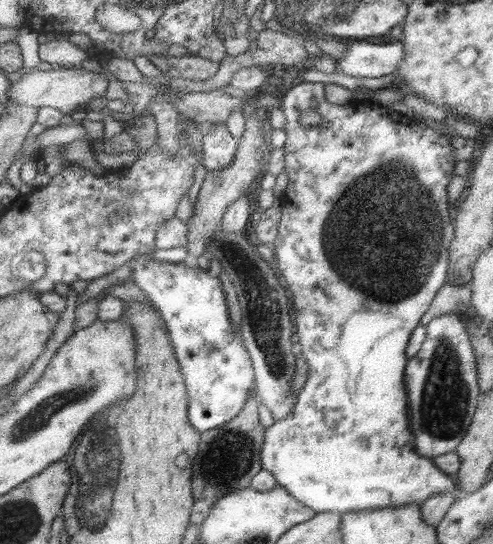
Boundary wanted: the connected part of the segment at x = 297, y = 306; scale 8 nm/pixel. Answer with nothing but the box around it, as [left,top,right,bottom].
[259,82,462,514]

